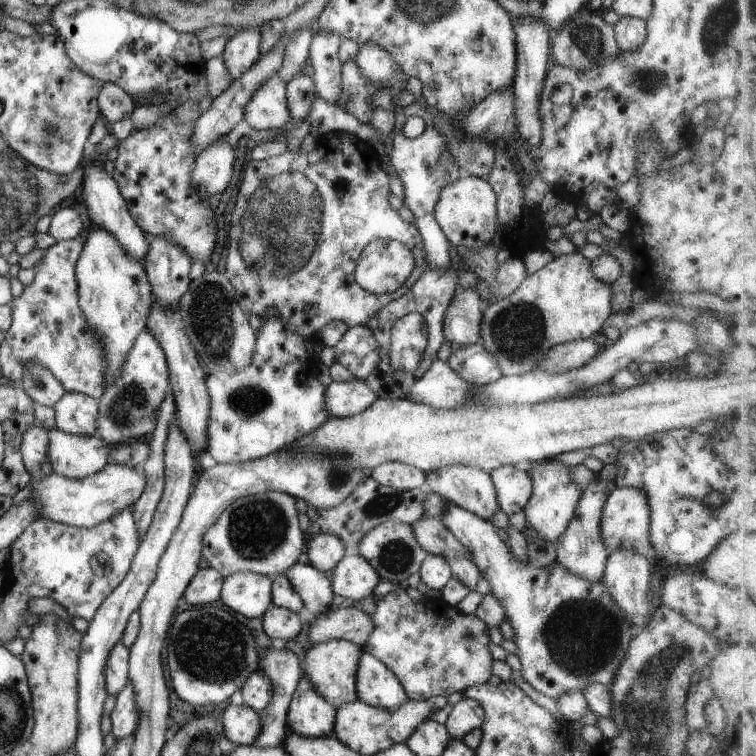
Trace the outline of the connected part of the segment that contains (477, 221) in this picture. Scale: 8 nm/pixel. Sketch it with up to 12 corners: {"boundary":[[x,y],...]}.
{"boundary":[[476,175],[442,189],[446,238],[479,251],[497,231],[497,196]]}

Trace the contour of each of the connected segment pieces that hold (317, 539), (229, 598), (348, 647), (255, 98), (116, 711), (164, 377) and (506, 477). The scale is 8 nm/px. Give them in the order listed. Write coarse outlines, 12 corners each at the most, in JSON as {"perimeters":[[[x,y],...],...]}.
{"perimeters":[[[338,537],[310,538],[309,564],[327,574],[350,552]],[[223,577],[221,600],[246,618],[273,602],[273,579]],[[313,644],[303,674],[335,710],[357,699],[363,647]],[[272,73],[246,103],[252,128],[290,121],[287,83]],[[131,681],[116,695],[111,731],[134,734],[138,709]],[[144,328],[98,400],[111,447],[153,432],[166,355]],[[504,465],[489,472],[500,510],[523,510],[533,491],[529,474]]]}

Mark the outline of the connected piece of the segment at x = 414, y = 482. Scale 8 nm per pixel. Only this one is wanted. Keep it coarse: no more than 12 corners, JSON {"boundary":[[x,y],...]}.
{"boundary":[[386,461],[370,472],[399,491],[424,488],[423,470]]}

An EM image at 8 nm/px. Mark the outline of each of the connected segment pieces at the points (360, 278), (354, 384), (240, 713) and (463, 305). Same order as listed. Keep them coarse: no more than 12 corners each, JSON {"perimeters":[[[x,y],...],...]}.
{"perimeters":[[[372,239],[359,254],[356,282],[392,293],[415,266],[396,239]],[[365,380],[325,388],[330,417],[351,417],[378,396]],[[228,705],[223,733],[237,746],[250,746],[262,730],[257,710]],[[458,288],[445,310],[452,347],[480,342],[482,302]]]}

